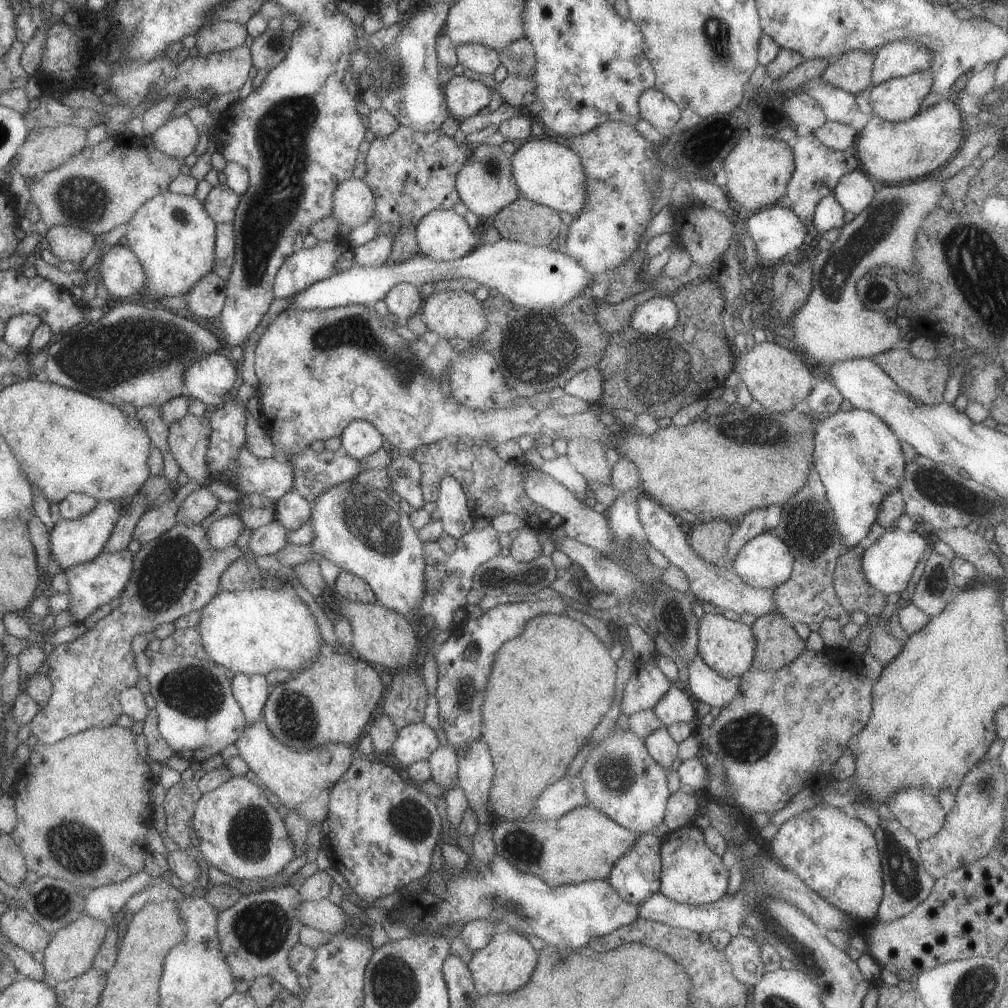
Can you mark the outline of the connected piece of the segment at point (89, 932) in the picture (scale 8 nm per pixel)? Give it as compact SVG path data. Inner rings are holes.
M87 915L76 918L57 930L57 932L54 932L47 946L42 950L44 957L41 963L44 978L56 984L59 981L63 982L75 978L89 970L92 967L94 956L103 942L105 932L107 932L106 922Z

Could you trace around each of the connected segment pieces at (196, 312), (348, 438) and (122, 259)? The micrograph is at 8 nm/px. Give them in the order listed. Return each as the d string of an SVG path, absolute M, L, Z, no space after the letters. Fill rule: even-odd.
M215 273L200 278L183 296L187 301L185 313L193 318L215 318L220 316L226 297L226 282Z
M352 420L341 431L341 448L355 460L375 452L385 446L383 435L366 420Z
M121 242L103 250L98 260L98 277L111 296L140 300L145 282L142 266L131 249Z

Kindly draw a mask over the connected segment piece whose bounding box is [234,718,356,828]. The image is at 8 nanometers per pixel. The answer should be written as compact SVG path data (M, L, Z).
M261 718L252 725L247 724L240 732L239 738L234 742L248 769L261 778L265 788L277 796L279 803L289 811L300 814L309 825L321 828L326 819L328 800L332 786L341 778L355 758L354 746L341 743L327 743L325 749L330 752L330 759L323 762L319 759L320 751L299 752L291 750L281 744L267 728L266 722Z

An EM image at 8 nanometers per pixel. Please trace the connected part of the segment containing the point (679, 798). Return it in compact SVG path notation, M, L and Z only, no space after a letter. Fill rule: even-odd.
M678 790L668 796L662 822L669 831L674 831L683 825L692 823L701 810L701 800L696 799L694 794Z

